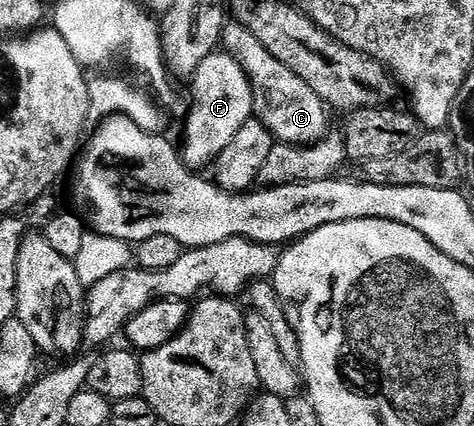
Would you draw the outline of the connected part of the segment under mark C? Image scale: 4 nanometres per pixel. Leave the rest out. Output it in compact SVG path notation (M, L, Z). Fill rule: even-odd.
M235 19L227 20L220 35L221 48L247 73L251 81L252 107L255 118L263 121L277 142L296 146L312 146L323 139L329 130L329 108L310 85L298 77L288 65L278 61L273 54L250 33L248 27Z

